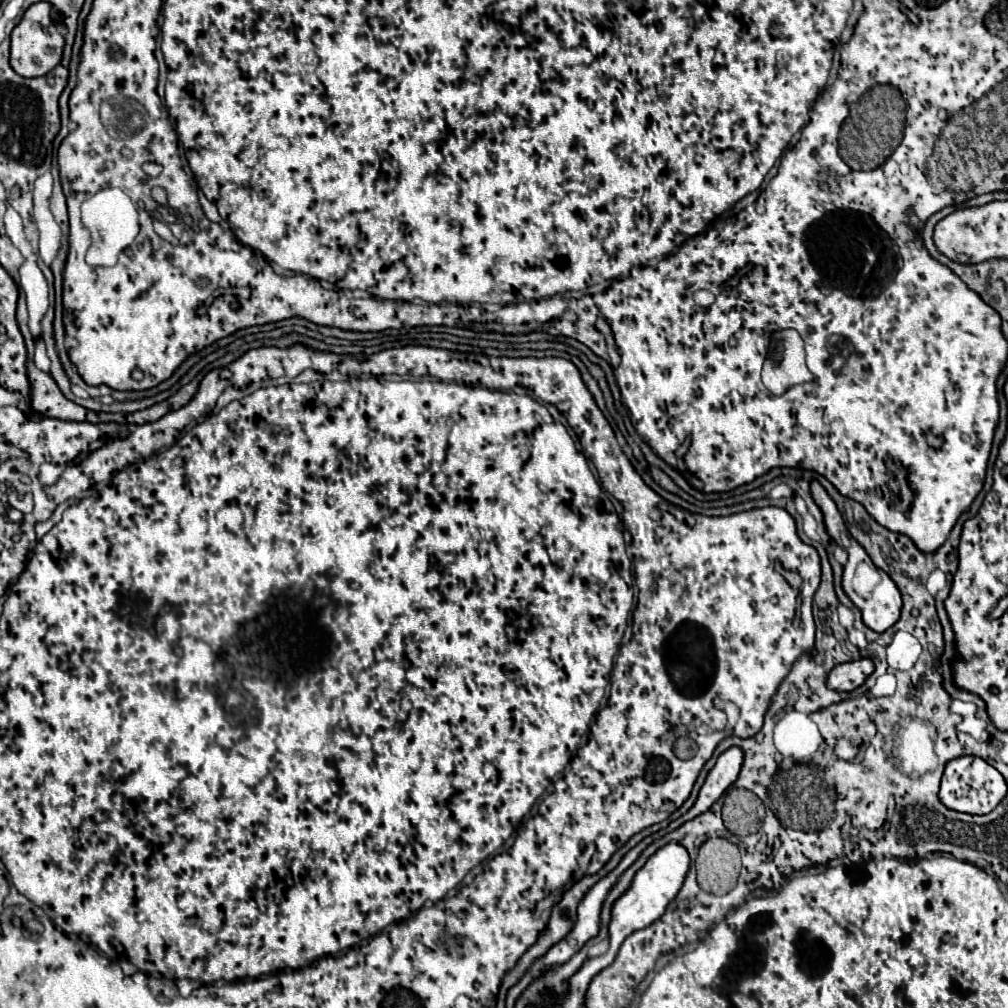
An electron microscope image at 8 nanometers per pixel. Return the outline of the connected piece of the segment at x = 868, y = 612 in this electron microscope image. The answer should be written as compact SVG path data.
M853 557L847 559L847 563L843 567L842 588L845 589L847 597L861 609L863 623L869 629L873 629L877 633L883 633L899 621L901 593L899 593L897 585L891 581L891 577L881 571L881 583L875 589L875 597L871 597L869 601L859 597L851 587L851 579L853 579L857 563L859 563L859 559L853 559Z

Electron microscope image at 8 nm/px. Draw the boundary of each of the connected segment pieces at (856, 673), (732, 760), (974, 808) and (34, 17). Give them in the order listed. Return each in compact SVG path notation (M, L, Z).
M859 659L859 661L849 661L843 665L837 665L829 673L829 689L835 691L853 691L865 683L865 679L875 671L875 665L871 659Z
M739 747L727 749L717 759L715 767L709 771L709 775L707 775L707 779L705 779L705 783L703 783L703 787L699 791L699 797L697 797L695 805L675 825L669 825L667 831L671 831L677 825L681 825L681 823L685 823L685 821L689 821L689 819L705 813L729 789L729 785L737 779L739 769L741 769L741 761L743 761L743 753L741 753Z
M957 757L949 761L945 767L939 797L949 809L971 813L971 815L985 815L1001 803L1005 793L1007 793L1005 779L995 767L985 763L981 757Z
M35 3L25 11L19 25L15 25L15 29L11 31L11 67L21 77L41 77L49 73L55 65L59 65L63 45L65 39L51 19L49 5Z

